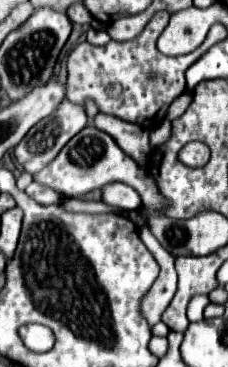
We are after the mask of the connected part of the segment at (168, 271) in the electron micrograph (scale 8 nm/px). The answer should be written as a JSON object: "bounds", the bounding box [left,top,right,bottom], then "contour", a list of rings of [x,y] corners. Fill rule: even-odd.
{"bounds":[140,226,176,326],"contour":[[[148,226],[140,228],[140,238],[144,246],[152,252],[156,262],[160,264],[160,274],[152,284],[148,296],[144,296],[142,300],[142,314],[146,316],[148,324],[154,326],[156,322],[162,320],[162,314],[176,292],[175,257],[156,240],[156,236],[150,232]]]}

